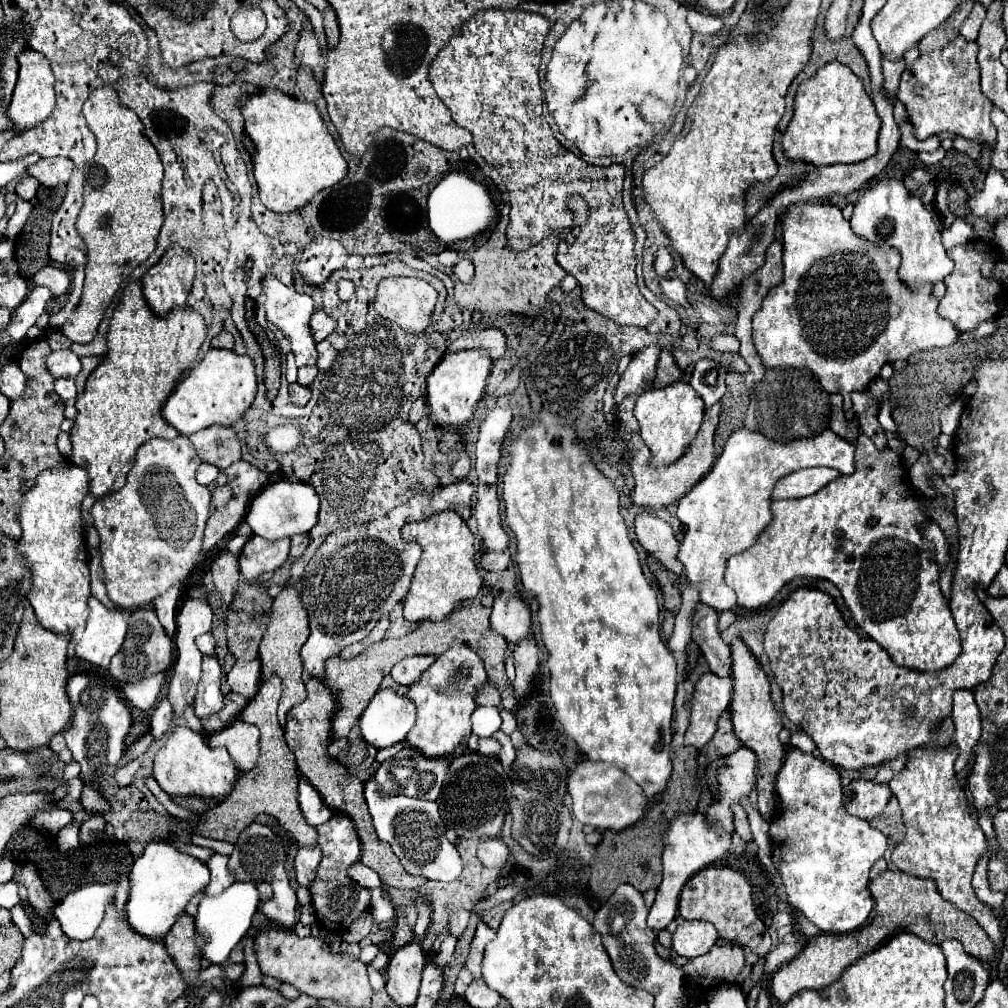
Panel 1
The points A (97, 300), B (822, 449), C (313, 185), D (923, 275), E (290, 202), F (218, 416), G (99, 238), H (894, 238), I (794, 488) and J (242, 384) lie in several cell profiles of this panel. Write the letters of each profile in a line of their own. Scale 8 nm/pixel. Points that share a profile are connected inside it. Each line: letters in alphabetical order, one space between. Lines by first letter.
A G
B
C E
D H
F J
I

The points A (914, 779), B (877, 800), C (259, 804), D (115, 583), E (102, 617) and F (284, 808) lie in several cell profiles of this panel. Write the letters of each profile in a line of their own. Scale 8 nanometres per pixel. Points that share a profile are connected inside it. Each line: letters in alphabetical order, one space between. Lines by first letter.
A
B
C F
D
E

